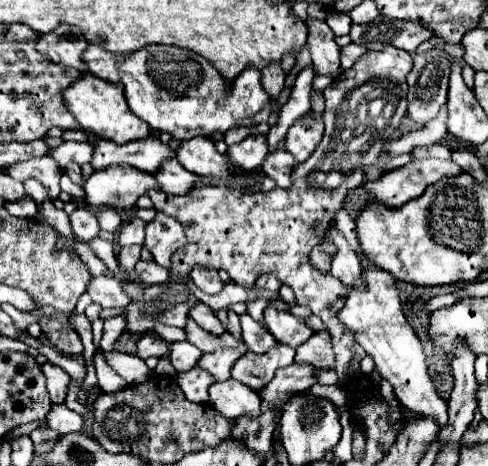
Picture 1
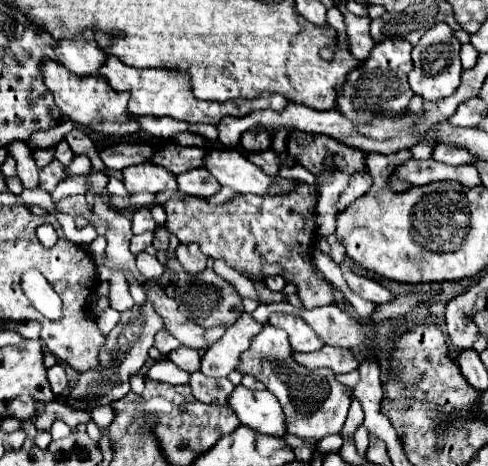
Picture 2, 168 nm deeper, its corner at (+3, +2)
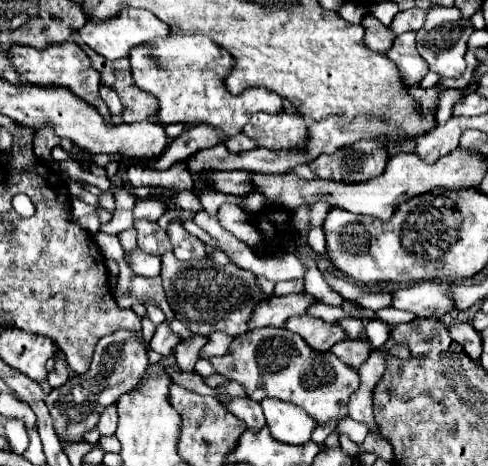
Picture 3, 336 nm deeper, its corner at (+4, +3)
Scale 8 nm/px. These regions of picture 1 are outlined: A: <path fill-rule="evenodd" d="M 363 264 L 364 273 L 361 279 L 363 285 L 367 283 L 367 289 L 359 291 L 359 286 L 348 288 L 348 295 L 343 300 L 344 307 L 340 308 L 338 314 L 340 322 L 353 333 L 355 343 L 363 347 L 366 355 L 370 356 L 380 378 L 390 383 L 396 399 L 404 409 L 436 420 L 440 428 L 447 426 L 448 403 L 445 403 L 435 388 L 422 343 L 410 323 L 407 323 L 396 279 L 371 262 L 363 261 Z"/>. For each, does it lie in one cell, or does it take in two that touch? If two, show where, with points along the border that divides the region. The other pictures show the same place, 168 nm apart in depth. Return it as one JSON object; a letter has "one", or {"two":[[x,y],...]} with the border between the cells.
{"A":"one"}

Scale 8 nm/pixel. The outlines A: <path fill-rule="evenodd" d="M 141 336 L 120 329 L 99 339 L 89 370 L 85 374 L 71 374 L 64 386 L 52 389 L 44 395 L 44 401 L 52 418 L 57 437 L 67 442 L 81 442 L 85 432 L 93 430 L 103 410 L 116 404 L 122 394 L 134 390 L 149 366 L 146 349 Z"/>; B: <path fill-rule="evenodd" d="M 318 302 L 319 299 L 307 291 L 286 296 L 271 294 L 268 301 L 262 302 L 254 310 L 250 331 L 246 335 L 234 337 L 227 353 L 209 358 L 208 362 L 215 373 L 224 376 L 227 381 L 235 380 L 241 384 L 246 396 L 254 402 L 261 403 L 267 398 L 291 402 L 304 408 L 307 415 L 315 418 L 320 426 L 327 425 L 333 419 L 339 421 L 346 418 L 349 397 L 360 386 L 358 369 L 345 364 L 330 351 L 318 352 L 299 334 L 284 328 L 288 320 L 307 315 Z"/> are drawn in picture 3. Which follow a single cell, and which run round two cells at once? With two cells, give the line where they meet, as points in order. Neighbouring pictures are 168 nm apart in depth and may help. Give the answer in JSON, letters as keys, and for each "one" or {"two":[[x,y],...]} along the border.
{"A":"one","B":{"two":[[283,328],[264,326],[254,327],[250,330]]}}

